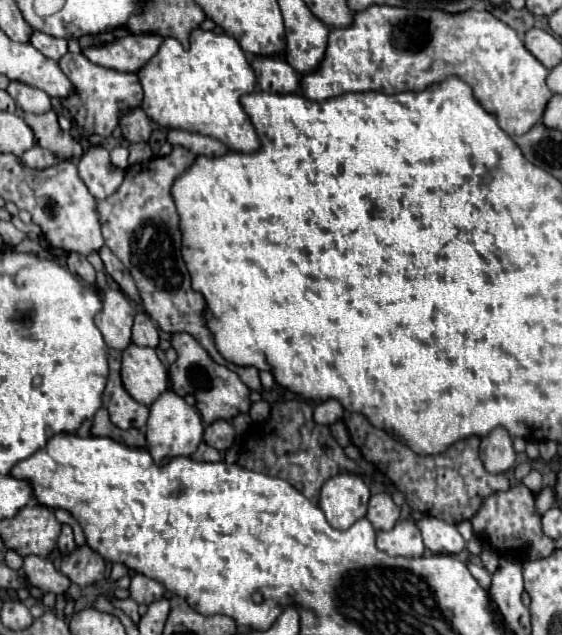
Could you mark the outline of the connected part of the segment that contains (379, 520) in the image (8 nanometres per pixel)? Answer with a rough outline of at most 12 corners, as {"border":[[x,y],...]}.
{"border":[[389,493],[371,495],[365,517],[377,531],[389,531],[399,507]]}

